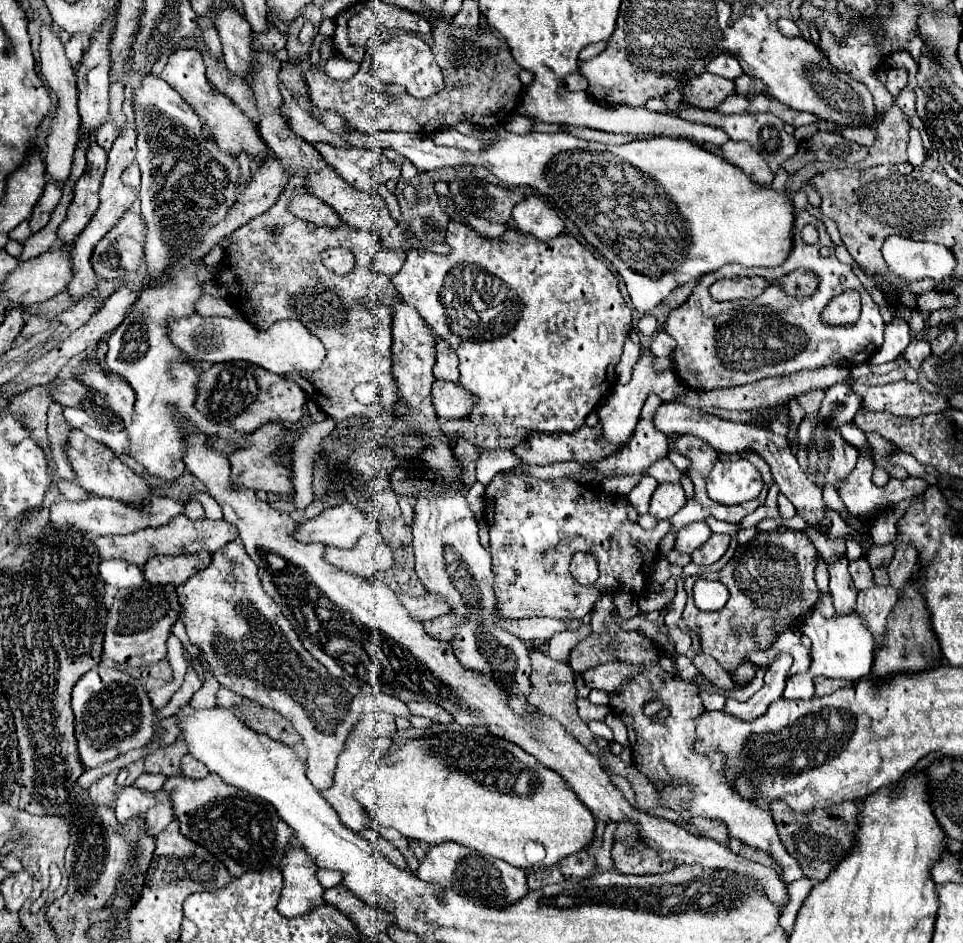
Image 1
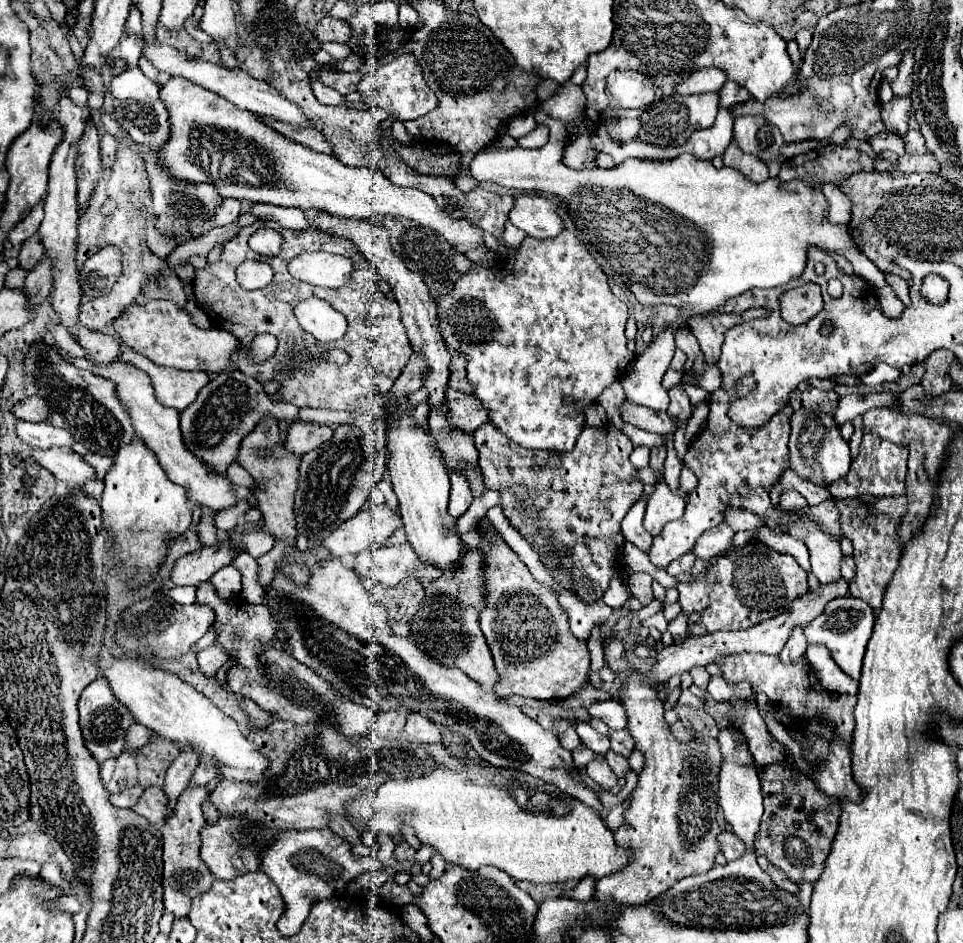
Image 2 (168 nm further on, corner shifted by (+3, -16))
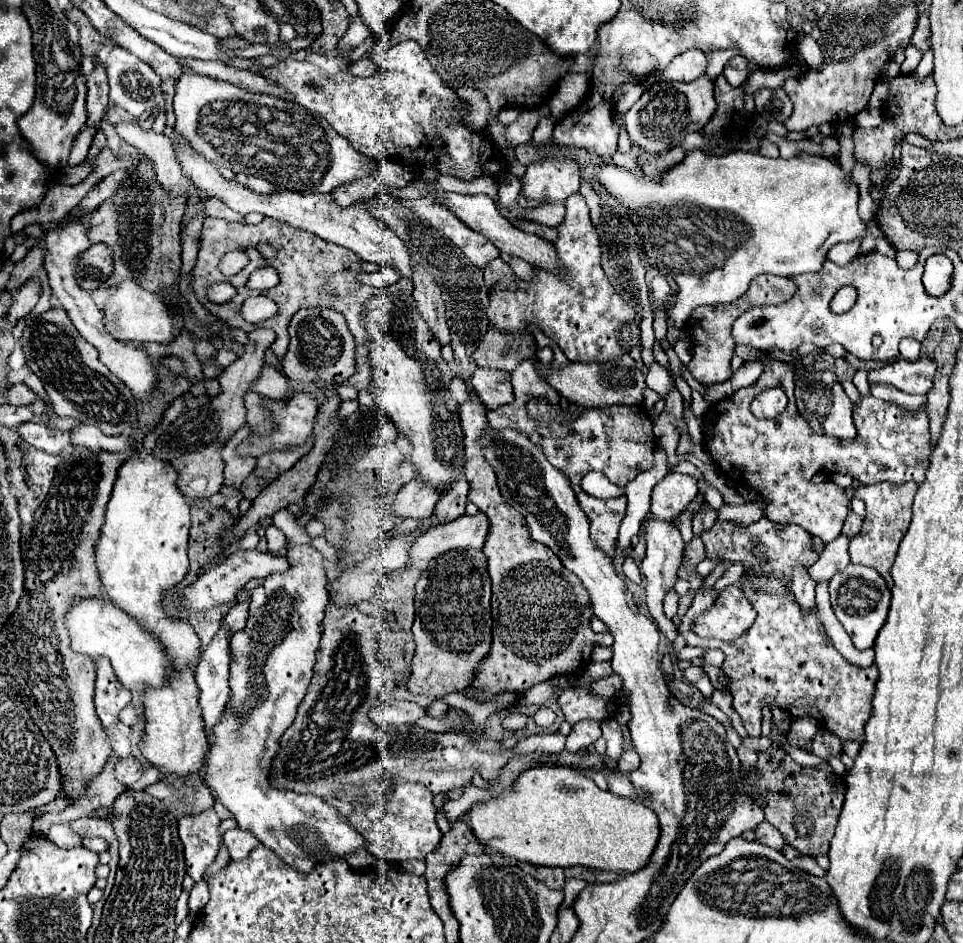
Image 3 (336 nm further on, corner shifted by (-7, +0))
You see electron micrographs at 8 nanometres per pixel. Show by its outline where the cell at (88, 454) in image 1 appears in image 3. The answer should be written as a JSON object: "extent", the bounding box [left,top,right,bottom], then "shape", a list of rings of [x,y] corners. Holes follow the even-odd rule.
{"extent":[18,422,70,454],"shape":[[[24,422],[18,426],[18,434],[32,446],[48,452],[60,454],[66,446],[70,446],[70,434],[60,432],[56,428],[48,428],[42,422]]]}

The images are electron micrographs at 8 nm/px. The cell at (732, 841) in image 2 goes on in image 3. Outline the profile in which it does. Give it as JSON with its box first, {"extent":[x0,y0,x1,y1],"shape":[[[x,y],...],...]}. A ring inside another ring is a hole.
{"extent":[756,822,788,850],"shape":[[[762,822],[756,828],[756,838],[758,838],[758,842],[762,842],[770,848],[776,848],[776,850],[782,850],[784,846],[788,846],[786,838],[776,828],[772,828],[772,824],[768,824],[768,822]]]}

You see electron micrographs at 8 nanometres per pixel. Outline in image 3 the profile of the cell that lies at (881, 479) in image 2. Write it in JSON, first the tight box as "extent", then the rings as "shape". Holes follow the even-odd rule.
{"extent":[704,358,932,542],"shape":[[[762,358],[764,360],[764,372],[754,383],[754,386],[740,388],[734,392],[730,398],[720,400],[716,406],[710,406],[706,410],[704,418],[704,446],[710,450],[712,460],[720,466],[722,474],[736,480],[736,482],[746,482],[750,488],[756,488],[760,496],[768,498],[768,520],[776,524],[798,524],[806,528],[808,534],[820,536],[822,542],[832,542],[836,534],[840,534],[844,516],[848,512],[848,502],[850,498],[846,496],[846,490],[838,488],[836,484],[812,484],[810,478],[814,472],[822,472],[826,468],[828,473],[844,473],[858,478],[864,486],[868,484],[880,484],[880,482],[892,482],[892,484],[904,484],[904,482],[924,482],[924,472],[928,468],[928,458],[932,452],[930,444],[930,430],[928,430],[928,414],[926,406],[920,410],[908,412],[904,408],[896,408],[892,402],[878,400],[874,396],[862,396],[860,402],[854,406],[854,426],[856,426],[856,436],[854,440],[836,440],[832,436],[824,436],[814,432],[808,422],[798,414],[794,396],[794,366],[784,364],[778,360]],[[780,378],[786,378],[786,392],[788,392],[788,406],[786,410],[774,418],[774,420],[760,420],[750,412],[750,402],[756,397],[756,392],[761,392],[767,388],[780,386]]]}

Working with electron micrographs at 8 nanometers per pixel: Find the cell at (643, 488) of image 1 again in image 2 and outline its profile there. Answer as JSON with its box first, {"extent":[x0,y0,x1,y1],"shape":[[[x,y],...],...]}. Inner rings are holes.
{"extent":[622,494,652,552],"shape":[[[644,494],[626,514],[626,518],[622,520],[622,532],[626,536],[626,540],[630,540],[632,544],[636,544],[640,550],[648,552],[650,550],[650,544],[652,544],[652,536],[644,530],[642,526],[642,518],[644,518],[644,512],[646,512],[646,502],[648,502],[648,496]]]}

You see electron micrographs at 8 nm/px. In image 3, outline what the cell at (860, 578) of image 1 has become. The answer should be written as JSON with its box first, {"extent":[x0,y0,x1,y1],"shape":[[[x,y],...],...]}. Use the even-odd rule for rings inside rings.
{"extent":[842,510,862,538],"shape":[[[848,510],[848,516],[846,516],[846,522],[844,522],[844,528],[842,528],[844,536],[852,538],[852,536],[856,536],[856,534],[860,532],[860,528],[862,528],[862,518],[860,518],[858,514],[854,514],[852,510]]]}

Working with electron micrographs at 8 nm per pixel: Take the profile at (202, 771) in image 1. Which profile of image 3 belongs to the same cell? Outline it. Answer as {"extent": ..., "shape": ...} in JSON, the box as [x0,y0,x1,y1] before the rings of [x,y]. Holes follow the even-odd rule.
{"extent":[178,810,220,880],"shape":[[[206,810],[198,816],[182,816],[178,820],[178,834],[184,844],[186,868],[194,880],[200,880],[206,868],[214,862],[220,848],[218,816],[214,810]]]}

